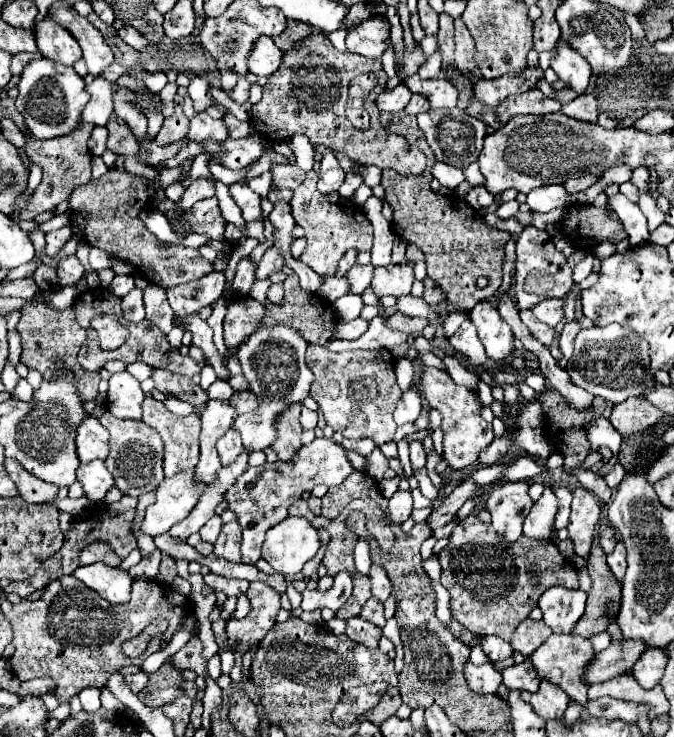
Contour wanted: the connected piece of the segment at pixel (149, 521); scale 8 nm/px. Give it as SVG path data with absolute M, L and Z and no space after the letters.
M192 469L180 471L174 477L164 479L158 487L156 503L146 509L140 523L132 521L132 535L136 525L144 535L150 537L166 533L196 507L200 495L200 487L192 483Z

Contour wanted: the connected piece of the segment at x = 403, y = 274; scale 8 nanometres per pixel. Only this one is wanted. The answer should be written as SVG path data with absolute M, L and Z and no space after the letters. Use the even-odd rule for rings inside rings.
M406 263L374 267L372 291L376 293L376 297L408 295L412 283L414 283L414 275L412 275L412 269Z

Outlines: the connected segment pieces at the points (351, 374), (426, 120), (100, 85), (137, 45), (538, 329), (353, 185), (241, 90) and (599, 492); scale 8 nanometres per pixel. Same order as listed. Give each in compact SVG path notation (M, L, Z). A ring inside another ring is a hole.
M308 349L308 367L314 371L310 397L320 405L326 423L348 439L370 437L376 445L394 439L396 423L392 413L402 397L394 375L394 357L388 351L332 353L328 349Z
M430 109L426 113L418 115L418 125L422 133L426 135L428 145L432 147L438 161L458 167L468 167L472 161L478 159L482 151L482 143L486 137L486 125L478 121L476 117L466 115L464 111L456 109Z
M94 79L88 87L90 101L80 113L80 121L92 123L92 125L106 125L110 113L112 113L112 83L106 79Z
M124 27L124 29L118 31L118 35L120 35L130 47L134 47L136 51L142 51L146 45L150 45L150 43L140 35L140 31L136 31L134 27Z
M522 310L519 312L519 315L524 325L530 329L530 333L532 333L542 345L546 345L546 347L552 345L552 341L554 341L554 329L552 329L552 327L548 327L548 325L544 325L544 323L538 321L531 310Z
M346 173L346 179L342 183L342 187L338 189L338 195L344 199L352 199L354 191L362 185L362 177L358 173Z
M238 79L236 87L230 91L230 99L236 103L246 103L248 101L248 91L250 91L250 83L246 79Z
M581 468L574 469L571 474L578 477L578 481L582 483L582 487L590 489L590 491L600 499L602 505L610 501L610 497L612 497L612 489L606 485L604 475L598 475L598 473L590 471L590 469Z

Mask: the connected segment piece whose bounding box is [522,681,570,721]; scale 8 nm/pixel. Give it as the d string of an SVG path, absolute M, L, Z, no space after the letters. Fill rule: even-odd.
M542 681L540 689L536 693L522 693L522 699L528 701L536 715L540 715L542 719L550 721L550 719L560 719L570 703L568 695L564 695L564 691L560 691L560 687Z

